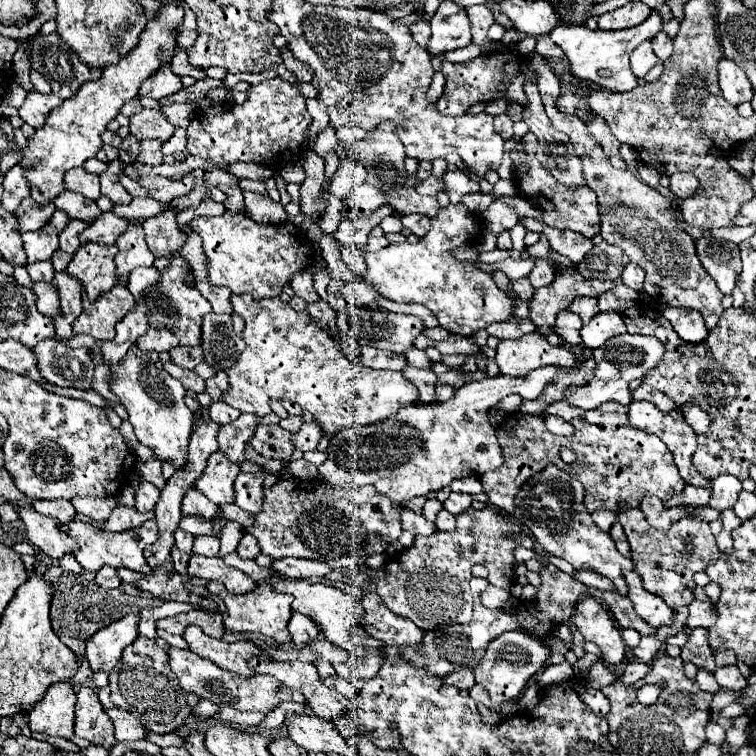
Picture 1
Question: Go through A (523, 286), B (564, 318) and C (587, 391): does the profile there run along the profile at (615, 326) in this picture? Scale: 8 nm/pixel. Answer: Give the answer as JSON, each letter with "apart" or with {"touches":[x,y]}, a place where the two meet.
{"A":"apart","B":{"touches":[580,335]},"C":"apart"}

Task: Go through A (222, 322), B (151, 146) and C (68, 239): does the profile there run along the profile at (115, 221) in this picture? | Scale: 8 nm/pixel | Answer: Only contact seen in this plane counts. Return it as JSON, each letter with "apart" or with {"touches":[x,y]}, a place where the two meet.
{"A":"apart","B":"apart","C":{"touches":[79,233]}}

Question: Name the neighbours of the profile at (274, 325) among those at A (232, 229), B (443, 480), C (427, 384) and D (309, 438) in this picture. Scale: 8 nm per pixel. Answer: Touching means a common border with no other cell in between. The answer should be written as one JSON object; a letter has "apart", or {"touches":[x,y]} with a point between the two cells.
{"A":{"touches":[254,297]},"B":{"touches":[377,421]},"C":{"touches":[412,383]},"D":{"touches":[317,421]}}

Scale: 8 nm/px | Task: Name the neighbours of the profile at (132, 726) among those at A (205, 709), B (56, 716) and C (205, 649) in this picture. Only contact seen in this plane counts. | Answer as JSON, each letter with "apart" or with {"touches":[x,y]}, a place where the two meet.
{"A":"apart","B":"apart","C":"apart"}

